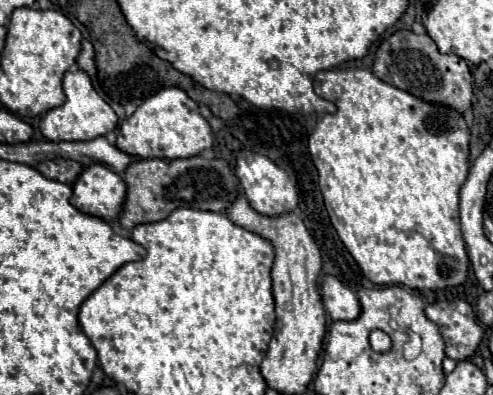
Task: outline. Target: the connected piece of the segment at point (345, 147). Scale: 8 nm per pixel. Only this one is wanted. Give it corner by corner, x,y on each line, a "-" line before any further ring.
352,68
352,70
322,70
314,76
314,90
318,96
334,102
338,106
336,114
326,114
322,118
320,124
316,124
314,134
308,140
308,148
310,148
310,156
312,162
320,174
320,190
324,196
324,204
330,216
330,222
334,226
334,230
338,232
342,244
348,248
348,252
354,256
354,260
358,262
358,266
362,268
364,276
378,284
378,286
406,286
412,290
444,290
448,286
460,286
466,282
468,278
468,254
466,254
466,244
460,232
460,214
458,214
458,192
460,186
466,180
468,168
470,168
470,130
468,124
464,120
464,116
460,112
456,112
454,108
442,106
442,104
428,104
416,96
412,96
410,92
404,92
392,84
382,82
380,78
376,78
370,70
364,68

